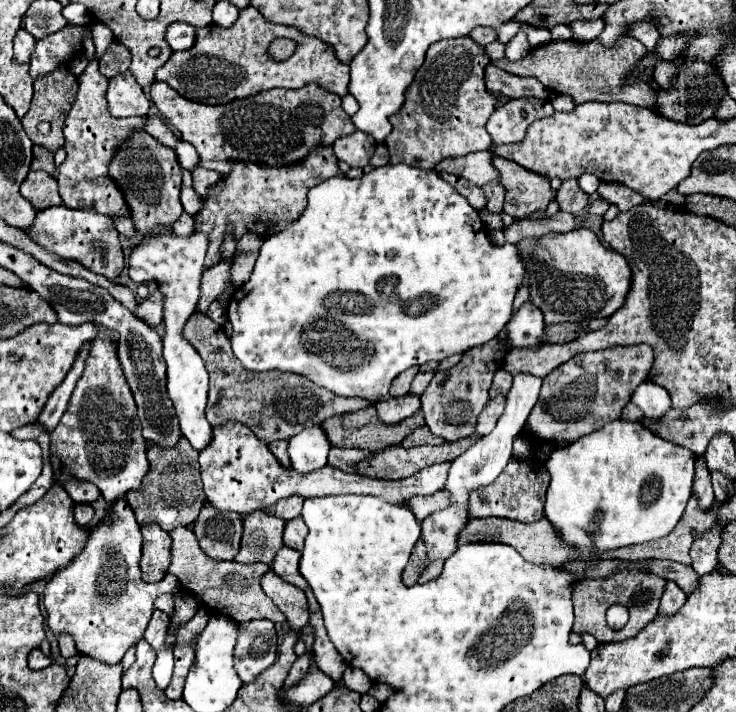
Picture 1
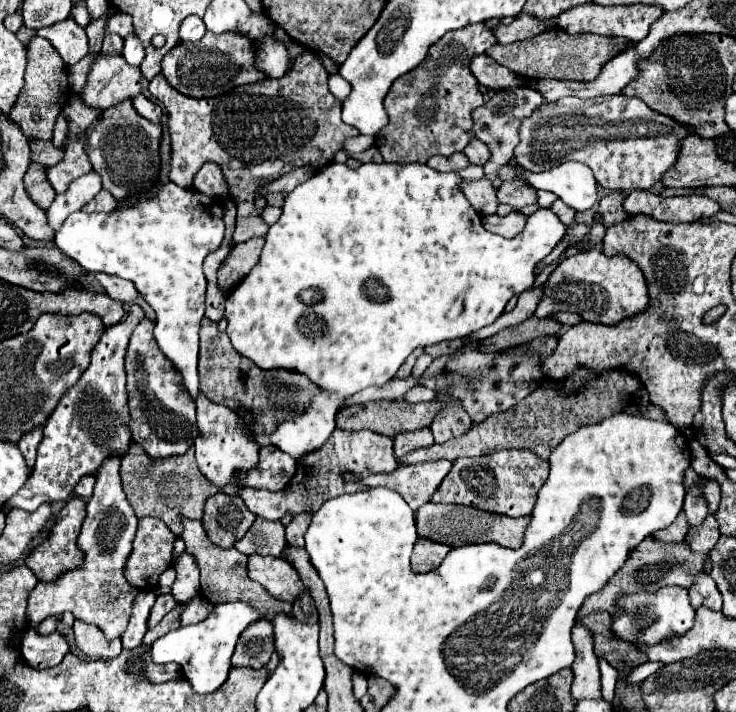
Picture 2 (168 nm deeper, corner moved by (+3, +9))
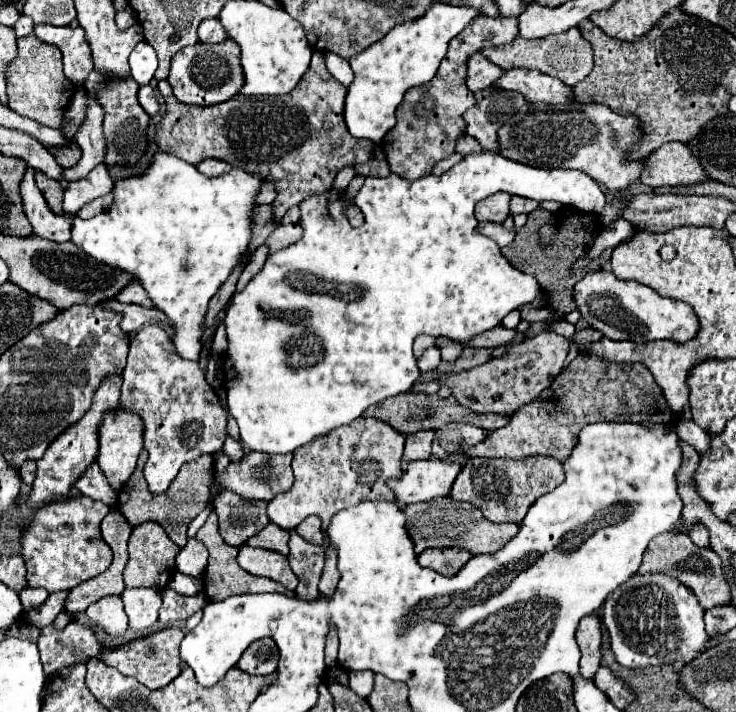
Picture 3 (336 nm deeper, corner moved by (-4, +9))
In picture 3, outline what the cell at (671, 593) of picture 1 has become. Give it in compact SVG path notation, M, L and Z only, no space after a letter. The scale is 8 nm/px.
M652 573L652 575L632 575L628 583L622 583L608 595L604 601L604 625L610 633L610 645L616 655L616 661L628 669L644 669L650 665L674 665L692 663L694 657L702 655L706 651L706 645L710 641L706 629L704 629L704 609L700 607L696 595L692 589L682 585L678 579L672 579L668 575Z

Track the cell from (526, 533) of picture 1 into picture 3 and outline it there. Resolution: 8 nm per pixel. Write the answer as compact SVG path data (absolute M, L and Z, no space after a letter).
M452 497L432 499L426 503L412 503L402 507L406 515L406 531L410 539L414 541L414 553L420 555L424 549L430 547L460 547L470 551L472 555L482 553L494 553L500 547L504 547L506 541L510 541L518 533L516 523L492 523L484 519L484 515L470 503L454 501Z

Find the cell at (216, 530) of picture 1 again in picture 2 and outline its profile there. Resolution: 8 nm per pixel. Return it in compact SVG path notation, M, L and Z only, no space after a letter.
M217 493L207 499L201 523L209 535L209 541L221 549L229 549L243 539L253 519L255 515L247 509L239 495Z

